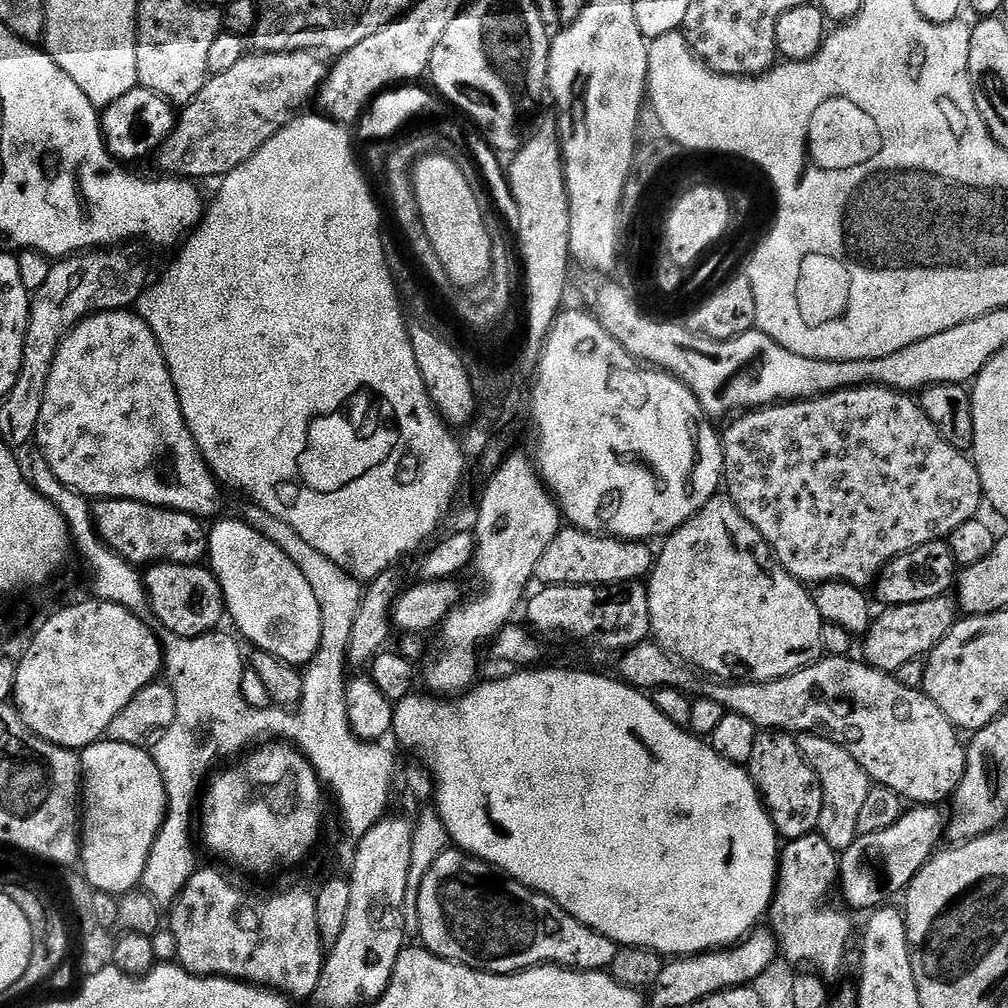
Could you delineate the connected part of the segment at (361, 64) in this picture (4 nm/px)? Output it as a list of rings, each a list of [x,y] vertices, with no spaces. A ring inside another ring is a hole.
[[[416,24],[414,28],[408,28],[406,36],[396,36],[392,44],[394,48],[384,48],[382,56],[374,56],[364,44],[364,48],[358,46],[341,53],[336,64],[327,71],[324,81],[318,90],[318,102],[320,109],[325,115],[346,114],[350,119],[357,121],[363,113],[365,106],[378,94],[384,92],[388,87],[414,82],[414,79],[424,76],[430,63],[430,54],[438,39],[446,32],[449,24]]]

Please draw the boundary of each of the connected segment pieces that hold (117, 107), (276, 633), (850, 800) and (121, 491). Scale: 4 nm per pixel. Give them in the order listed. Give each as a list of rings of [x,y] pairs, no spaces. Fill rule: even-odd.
[[[132,86],[123,96],[119,96],[113,104],[107,105],[99,113],[99,133],[104,139],[104,146],[109,157],[120,162],[128,162],[124,160],[136,160],[147,152],[155,153],[172,132],[176,117],[177,113],[168,101],[155,96],[150,90]]]
[[[277,551],[275,556],[276,564],[269,566],[268,577],[265,580],[262,565],[256,564],[248,572],[247,558],[244,556],[237,558],[236,584],[240,588],[245,587],[244,593],[237,600],[232,597],[232,588],[228,585],[228,576],[224,573],[222,565],[214,565],[211,575],[218,589],[219,599],[220,596],[224,599],[224,608],[228,611],[229,618],[236,623],[237,630],[253,644],[251,646],[253,649],[269,652],[289,666],[296,666],[295,664],[304,666],[309,663],[320,645],[319,604],[294,561],[282,551]]]
[[[805,747],[802,752],[804,759],[816,773],[818,788],[822,793],[822,807],[818,812],[818,832],[829,842],[835,841],[835,836],[841,832],[846,838],[845,841],[851,842],[858,835],[856,819],[859,818],[859,812],[869,798],[870,781],[862,766],[858,766],[858,762],[846,749],[836,748],[831,751],[815,752],[814,749]]]
[[[132,310],[118,312],[98,312],[94,316],[87,316],[81,320],[71,332],[65,335],[56,347],[55,353],[48,365],[48,375],[42,381],[42,391],[38,396],[36,413],[36,431],[34,444],[40,447],[52,476],[60,484],[81,492],[84,496],[99,498],[101,500],[137,500],[155,508],[173,508],[175,512],[185,512],[197,518],[204,516],[215,517],[220,508],[220,492],[218,481],[208,470],[204,457],[196,449],[194,438],[189,436],[188,427],[180,419],[180,403],[176,400],[176,391],[171,388],[168,370],[164,367],[164,359],[160,348],[156,345],[154,334],[148,329],[148,324],[140,315]]]

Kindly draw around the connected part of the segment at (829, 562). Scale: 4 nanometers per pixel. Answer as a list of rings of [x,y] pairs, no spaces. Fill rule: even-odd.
[[[883,386],[850,388],[842,392],[832,392],[829,396],[815,396],[813,400],[793,400],[779,404],[769,404],[766,408],[754,408],[737,415],[732,425],[724,432],[722,447],[722,484],[728,493],[727,499],[739,512],[761,541],[776,555],[775,563],[788,575],[804,586],[819,586],[829,582],[851,585],[861,590],[867,589],[875,581],[884,565],[904,552],[914,550],[932,540],[944,540],[958,526],[977,515],[982,505],[980,479],[973,461],[956,449],[953,441],[944,439],[936,427],[928,420],[928,415],[911,395],[893,392]]]

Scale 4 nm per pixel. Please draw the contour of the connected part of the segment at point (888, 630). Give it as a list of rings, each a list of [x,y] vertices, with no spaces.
[[[939,596],[917,604],[903,604],[897,608],[885,607],[884,613],[877,620],[875,617],[869,623],[867,632],[863,633],[863,659],[871,667],[878,668],[885,674],[899,673],[898,670],[903,664],[916,659],[919,661],[931,652],[935,644],[942,642],[944,635],[952,628],[954,615],[952,616],[952,608],[946,601],[944,596]]]

